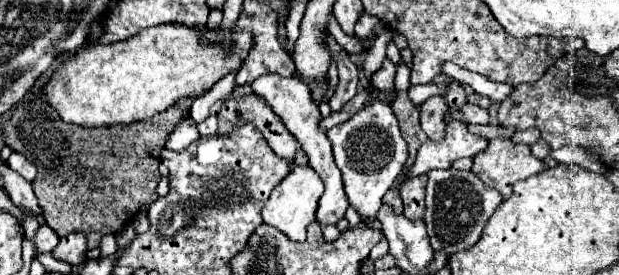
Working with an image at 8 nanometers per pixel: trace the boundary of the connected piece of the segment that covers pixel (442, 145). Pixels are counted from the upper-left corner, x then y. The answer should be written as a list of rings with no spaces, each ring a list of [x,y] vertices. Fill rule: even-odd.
[[[444,118],[444,124],[446,124],[446,136],[440,142],[428,140],[426,144],[422,144],[412,168],[402,178],[416,178],[436,168],[446,170],[452,166],[454,160],[476,156],[480,154],[480,150],[488,146],[488,140],[480,140],[478,136],[470,134],[466,124],[454,118]]]

